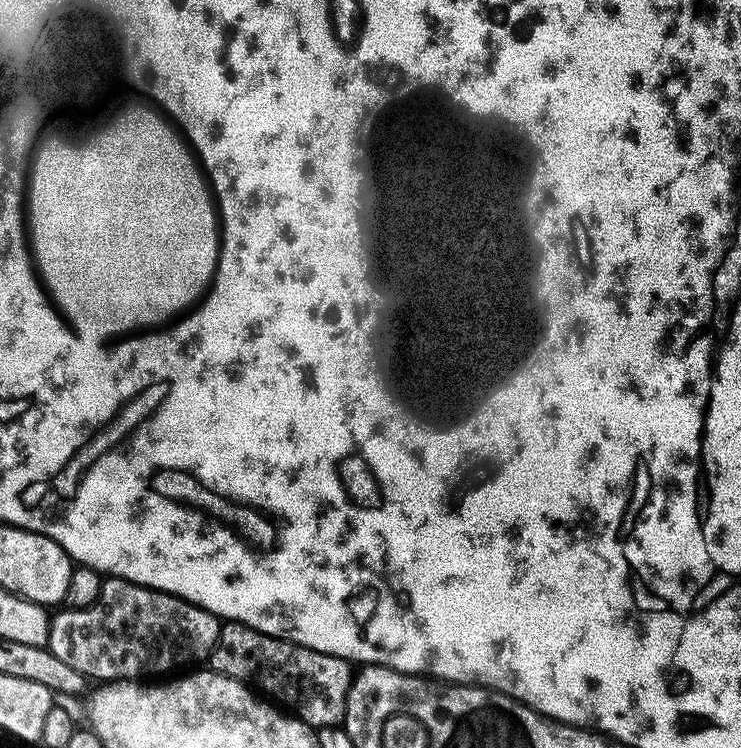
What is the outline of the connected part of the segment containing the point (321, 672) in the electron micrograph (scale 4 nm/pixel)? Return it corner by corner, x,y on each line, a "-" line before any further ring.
235,622
221,623
218,642
208,655
206,664
211,671
239,680
259,690
265,697
273,696
268,698
313,730
339,725
343,721
354,675
349,661

